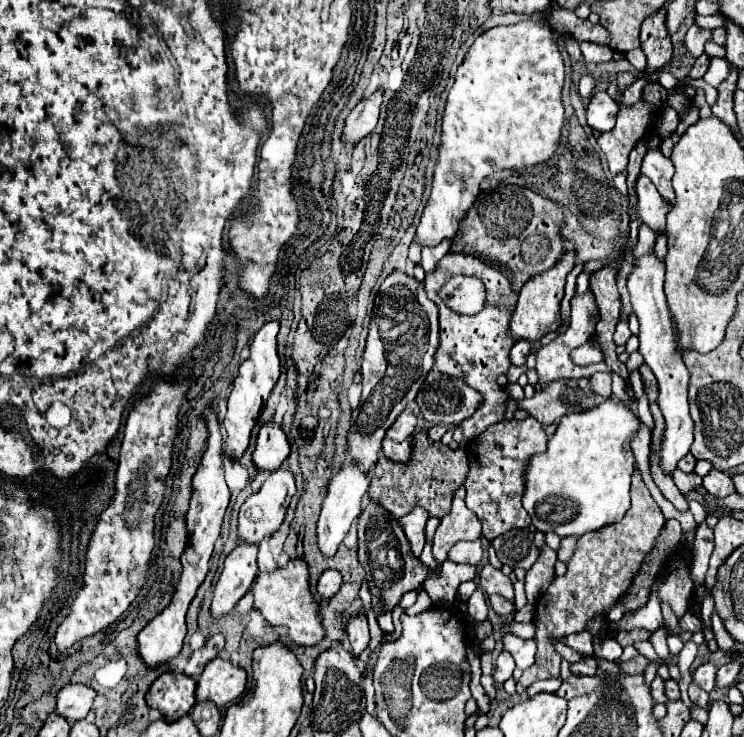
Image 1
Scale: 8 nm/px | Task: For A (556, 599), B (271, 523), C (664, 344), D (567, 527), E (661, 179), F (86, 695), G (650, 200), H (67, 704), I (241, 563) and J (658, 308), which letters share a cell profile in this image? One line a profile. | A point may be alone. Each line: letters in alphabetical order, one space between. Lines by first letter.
A
B
C J
D
E
F H
G
I

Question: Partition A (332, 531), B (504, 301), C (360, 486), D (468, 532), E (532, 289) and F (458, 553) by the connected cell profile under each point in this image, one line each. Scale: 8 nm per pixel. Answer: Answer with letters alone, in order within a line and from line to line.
A C
B
D
E
F

